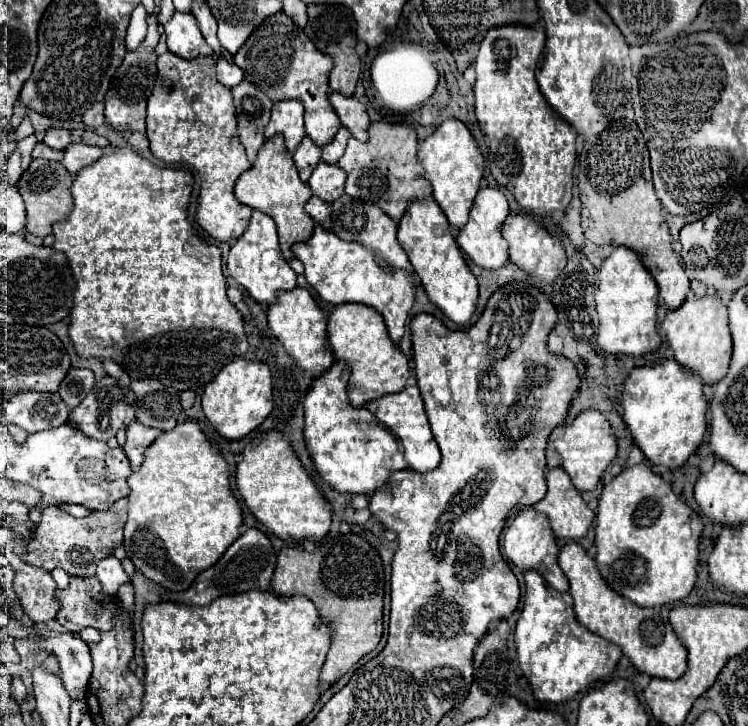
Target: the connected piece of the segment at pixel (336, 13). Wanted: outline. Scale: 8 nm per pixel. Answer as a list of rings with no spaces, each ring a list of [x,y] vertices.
[[[308,5],[308,25],[304,27],[304,33],[316,45],[318,51],[330,55],[334,61],[334,67],[330,71],[330,89],[342,93],[344,97],[352,97],[360,75],[360,59],[354,53],[356,21],[352,17],[352,11],[344,5]]]

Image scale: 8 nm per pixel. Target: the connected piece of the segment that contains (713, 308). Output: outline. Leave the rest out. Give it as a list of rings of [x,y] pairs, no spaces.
[[[688,295],[680,309],[668,311],[660,329],[666,333],[666,339],[674,351],[674,359],[690,373],[700,375],[704,385],[714,385],[728,373],[732,339],[728,331],[728,311],[718,295]]]

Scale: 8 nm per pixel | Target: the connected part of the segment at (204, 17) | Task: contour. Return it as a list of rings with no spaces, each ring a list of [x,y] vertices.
[[[192,1],[192,15],[198,21],[198,27],[202,31],[202,37],[214,49],[214,59],[220,59],[222,47],[220,47],[220,43],[216,39],[216,21],[214,21],[208,5],[206,3],[198,3],[198,1]]]

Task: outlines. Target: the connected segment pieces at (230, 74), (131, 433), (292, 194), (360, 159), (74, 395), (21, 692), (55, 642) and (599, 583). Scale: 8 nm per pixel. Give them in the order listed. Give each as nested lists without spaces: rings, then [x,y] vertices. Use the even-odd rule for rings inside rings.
[[[220,59],[220,61],[218,61],[218,73],[216,73],[216,77],[218,77],[218,81],[220,81],[224,87],[232,89],[232,87],[236,87],[236,85],[242,83],[244,73],[242,73],[242,69],[238,69],[238,65],[228,63],[226,59]]]
[[[132,423],[126,429],[126,445],[124,445],[124,453],[130,459],[132,469],[140,467],[144,451],[152,445],[152,441],[158,439],[162,431],[160,429],[152,429],[152,427],[144,427],[140,423]]]
[[[276,135],[276,137],[268,139],[266,145],[262,145],[254,165],[238,177],[234,195],[240,203],[244,203],[256,211],[262,211],[274,219],[274,223],[278,227],[280,249],[288,261],[294,257],[290,247],[294,243],[306,241],[314,229],[314,221],[304,213],[304,203],[312,197],[312,191],[306,183],[300,181],[294,161],[292,161],[292,153],[284,147],[282,135]]]
[[[378,121],[370,125],[368,135],[370,139],[366,143],[350,137],[346,153],[338,161],[338,167],[348,173],[346,195],[356,199],[368,199],[386,215],[394,217],[394,221],[398,223],[412,201],[432,195],[432,185],[424,179],[424,169],[416,159],[416,131],[406,123]]]
[[[70,369],[58,389],[62,401],[68,407],[76,407],[94,385],[94,373],[90,369]]]
[[[17,676],[13,677],[11,691],[13,697],[16,699],[17,704],[19,707],[25,703],[27,698],[27,689],[21,679]]]
[[[34,631],[30,635],[40,637],[42,649],[54,653],[60,659],[59,676],[70,697],[84,695],[92,673],[92,657],[88,645],[80,637],[72,635],[38,635]]]
[[[568,543],[562,547],[558,565],[570,581],[574,613],[584,629],[618,645],[640,673],[674,681],[686,671],[686,649],[674,635],[666,613],[660,613],[660,609],[642,609],[614,593],[600,577],[594,559],[590,559],[578,543]]]

